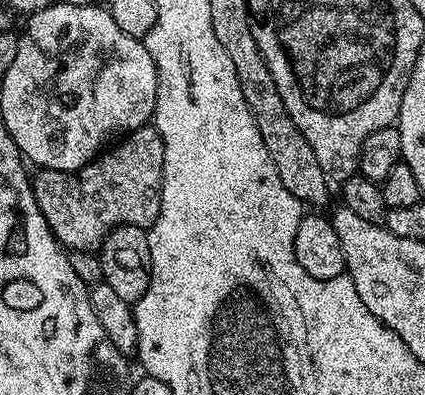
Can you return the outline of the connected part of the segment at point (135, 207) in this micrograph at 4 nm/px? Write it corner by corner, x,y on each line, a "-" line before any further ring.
149,124
121,137
111,149
101,153
99,157
89,162
81,170
73,172
70,170
41,169
37,173
40,175
37,178
35,175
31,179
40,215
44,217
57,241
71,251
95,251
103,242
104,237
115,226
142,226
147,228
160,214
163,159
164,145
160,139
160,133
156,131
155,125

